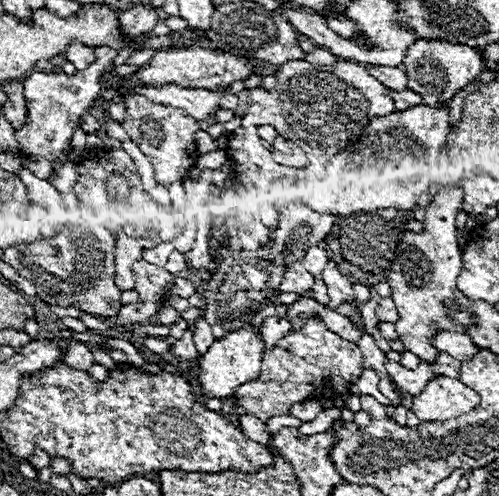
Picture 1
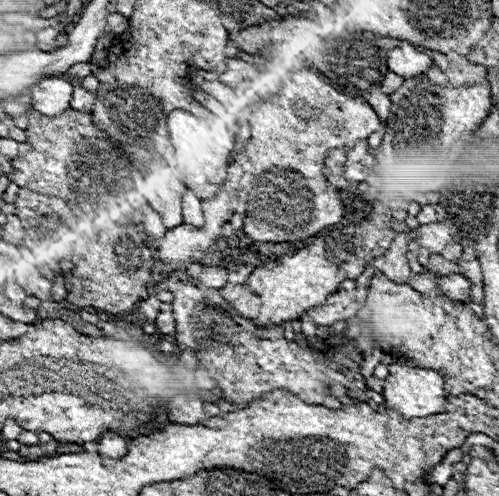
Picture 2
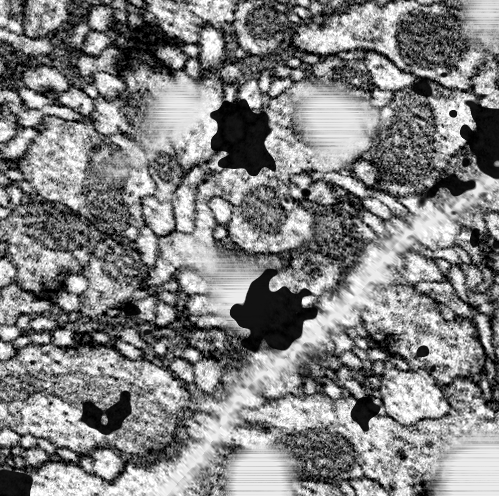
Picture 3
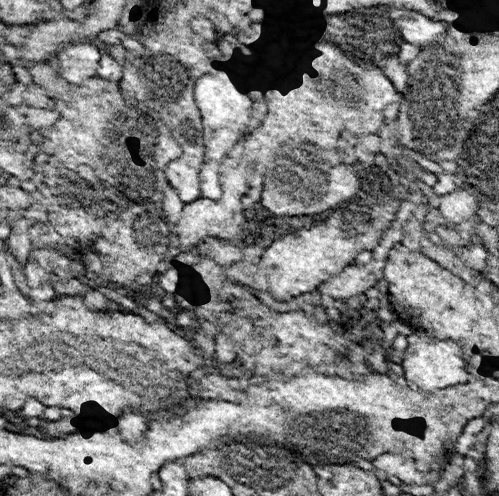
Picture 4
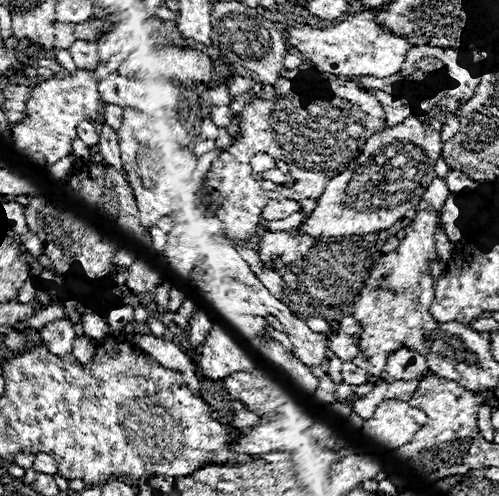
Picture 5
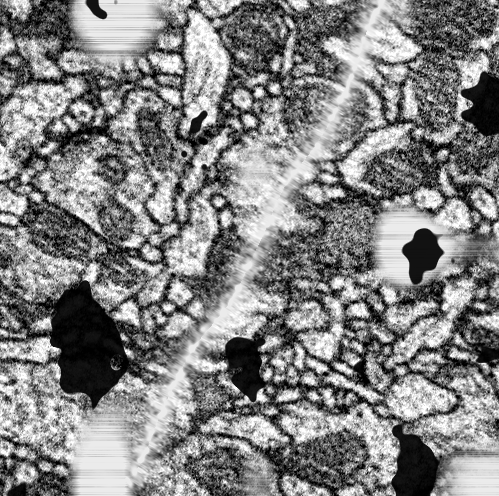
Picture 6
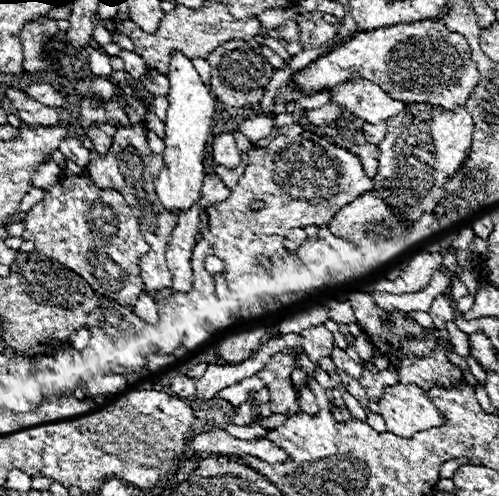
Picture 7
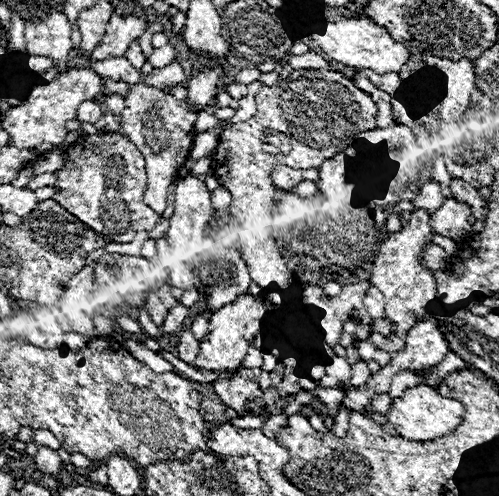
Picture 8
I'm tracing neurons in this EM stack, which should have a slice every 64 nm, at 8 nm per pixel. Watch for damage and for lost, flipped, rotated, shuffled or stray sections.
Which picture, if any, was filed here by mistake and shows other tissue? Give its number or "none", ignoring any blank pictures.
none

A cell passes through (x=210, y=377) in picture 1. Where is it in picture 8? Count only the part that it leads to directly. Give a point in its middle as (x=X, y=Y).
(x=231, y=331)

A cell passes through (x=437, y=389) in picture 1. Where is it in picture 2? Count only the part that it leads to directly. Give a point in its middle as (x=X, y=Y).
(x=418, y=392)

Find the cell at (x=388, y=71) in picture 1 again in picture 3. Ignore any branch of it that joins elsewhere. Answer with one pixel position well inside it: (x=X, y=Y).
(x=380, y=98)

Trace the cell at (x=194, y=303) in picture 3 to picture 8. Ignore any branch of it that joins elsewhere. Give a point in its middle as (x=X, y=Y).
(x=178, y=316)

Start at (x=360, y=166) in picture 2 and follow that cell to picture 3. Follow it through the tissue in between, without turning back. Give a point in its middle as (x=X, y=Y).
(x=320, y=192)

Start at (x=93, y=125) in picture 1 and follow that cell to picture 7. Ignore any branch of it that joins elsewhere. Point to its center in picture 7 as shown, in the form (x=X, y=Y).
(x=72, y=148)

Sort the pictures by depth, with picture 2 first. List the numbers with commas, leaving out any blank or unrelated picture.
2, 4, 3, 7, 6, 8, 5, 1

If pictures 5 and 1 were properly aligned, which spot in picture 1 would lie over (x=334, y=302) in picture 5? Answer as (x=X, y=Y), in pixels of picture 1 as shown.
(x=372, y=268)

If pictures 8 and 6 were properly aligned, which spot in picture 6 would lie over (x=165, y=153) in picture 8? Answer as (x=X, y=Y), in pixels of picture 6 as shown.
(x=167, y=163)

